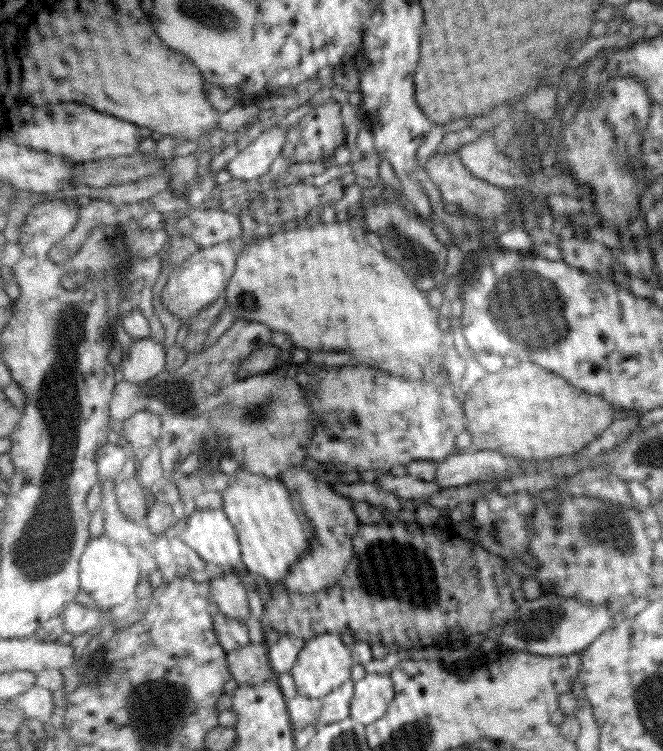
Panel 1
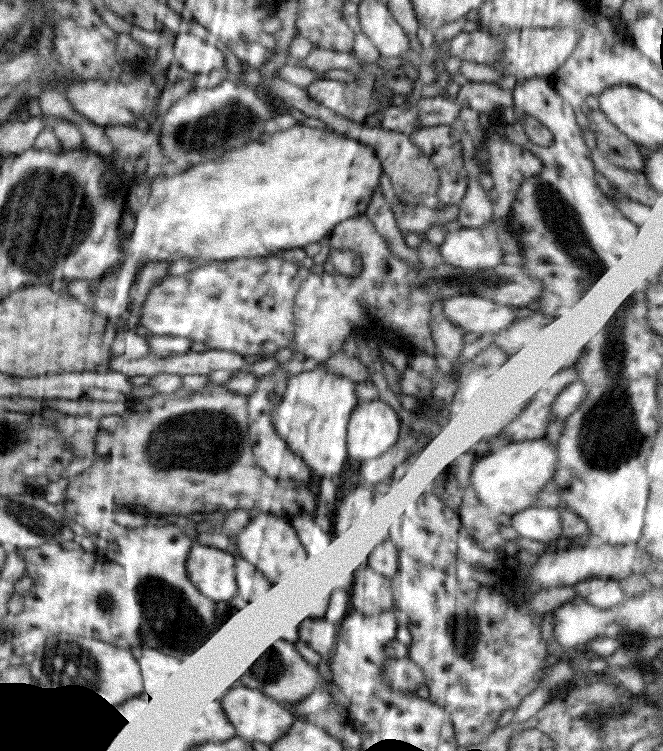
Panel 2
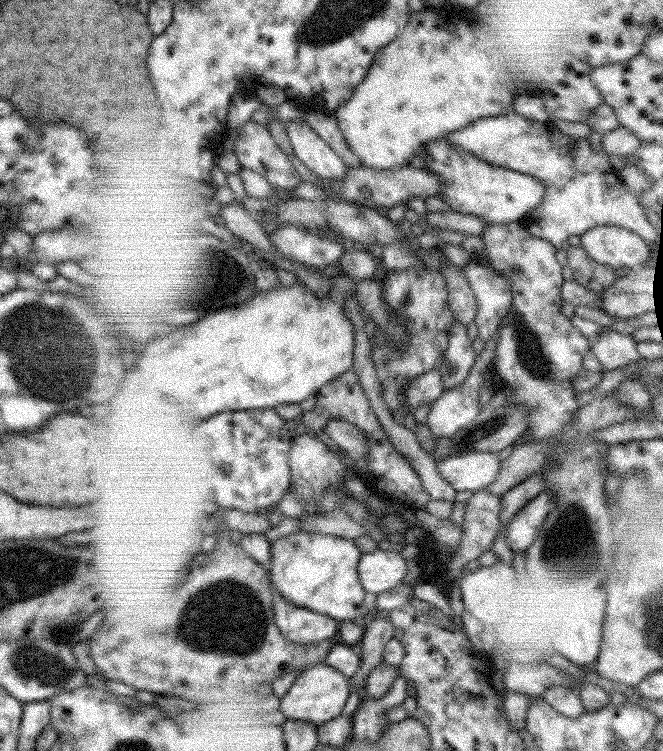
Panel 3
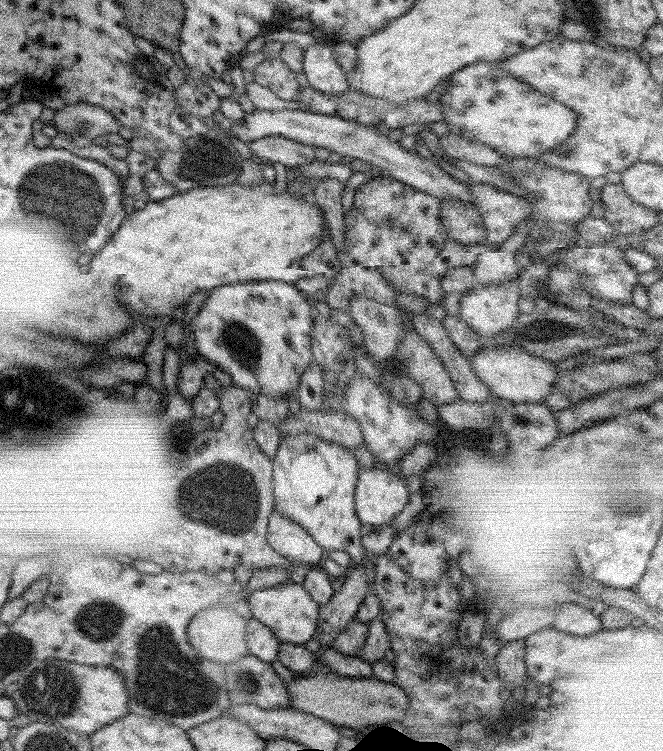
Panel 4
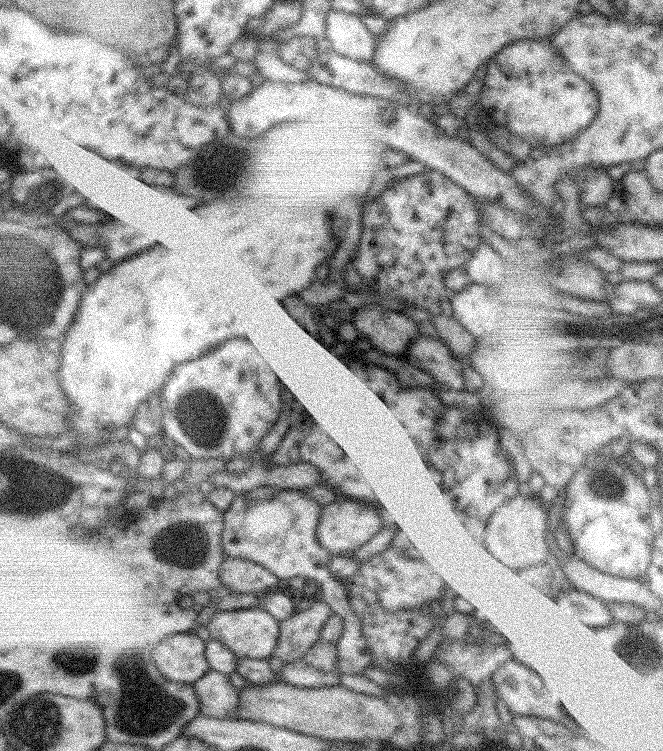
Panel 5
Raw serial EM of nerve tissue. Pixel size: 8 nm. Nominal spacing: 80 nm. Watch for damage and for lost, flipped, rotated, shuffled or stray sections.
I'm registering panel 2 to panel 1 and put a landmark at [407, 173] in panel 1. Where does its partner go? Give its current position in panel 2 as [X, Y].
[213, 58]

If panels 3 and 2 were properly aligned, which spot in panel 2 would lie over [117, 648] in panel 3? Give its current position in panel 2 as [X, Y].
[92, 505]

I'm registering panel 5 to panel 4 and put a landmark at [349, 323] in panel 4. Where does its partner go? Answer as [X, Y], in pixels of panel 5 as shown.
[347, 331]

